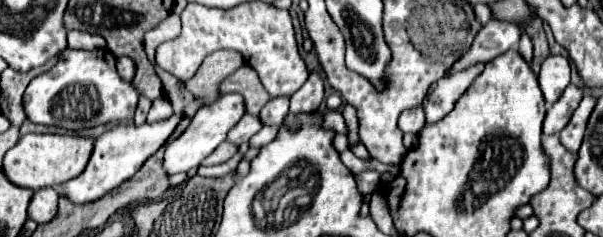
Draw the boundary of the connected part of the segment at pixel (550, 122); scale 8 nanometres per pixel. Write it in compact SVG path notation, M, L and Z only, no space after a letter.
M568 85L566 91L562 93L562 97L546 111L546 119L544 119L544 135L554 135L554 133L560 133L570 117L572 117L572 111L578 107L582 99L582 91L574 85Z

